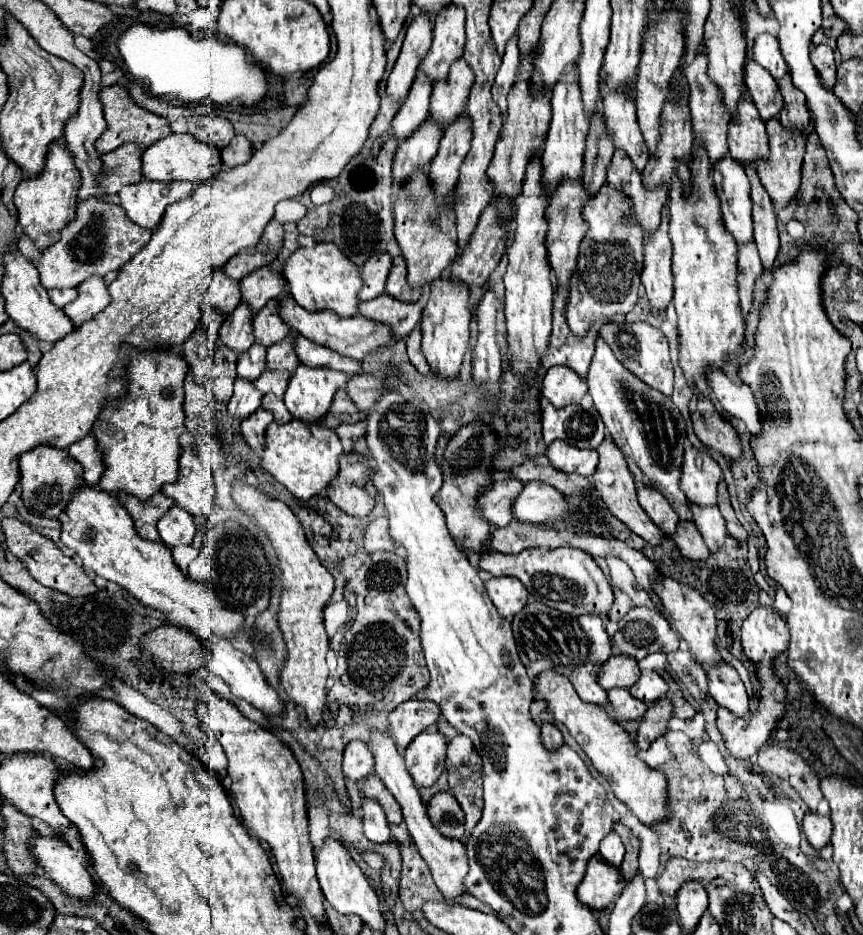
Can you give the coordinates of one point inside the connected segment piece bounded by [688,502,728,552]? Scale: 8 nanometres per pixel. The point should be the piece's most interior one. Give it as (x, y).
(709, 521)

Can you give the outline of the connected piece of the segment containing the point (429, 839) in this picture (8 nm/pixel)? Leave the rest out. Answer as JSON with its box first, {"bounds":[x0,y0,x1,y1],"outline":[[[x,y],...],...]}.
{"bounds":[368,732,468,900],"outline":[[[374,732],[372,734],[372,740],[368,742],[374,758],[376,758],[376,766],[374,766],[374,772],[380,776],[380,780],[384,782],[384,786],[390,790],[390,794],[398,800],[398,804],[402,806],[402,812],[404,812],[404,824],[418,848],[418,852],[422,854],[424,862],[430,866],[432,870],[432,876],[434,876],[434,882],[436,886],[440,888],[440,892],[444,894],[446,900],[454,900],[456,896],[464,894],[466,888],[462,884],[464,876],[468,874],[468,862],[466,862],[466,852],[464,852],[464,844],[460,840],[454,840],[454,838],[446,838],[446,836],[440,836],[440,832],[436,832],[436,828],[432,826],[428,814],[426,814],[426,804],[422,802],[420,798],[420,792],[418,788],[414,786],[414,780],[410,776],[410,772],[406,770],[406,764],[404,764],[404,756],[396,750],[396,744],[390,736],[386,734],[380,734],[380,732]]]}

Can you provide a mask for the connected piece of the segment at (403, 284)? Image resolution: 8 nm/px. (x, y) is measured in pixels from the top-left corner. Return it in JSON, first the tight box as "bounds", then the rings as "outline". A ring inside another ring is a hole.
{"bounds":[386,256,424,302],"outline":[[[404,256],[394,258],[394,266],[392,266],[392,272],[388,276],[388,284],[386,284],[386,294],[394,296],[402,302],[418,302],[424,296],[424,292],[412,292],[412,288],[408,288]]]}

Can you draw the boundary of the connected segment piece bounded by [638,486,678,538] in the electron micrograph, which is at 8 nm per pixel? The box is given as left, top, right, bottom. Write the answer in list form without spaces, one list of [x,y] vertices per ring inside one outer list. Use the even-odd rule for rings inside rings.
[[[640,486],[638,502],[646,510],[646,514],[654,520],[654,524],[664,532],[664,536],[670,538],[670,534],[676,530],[678,516],[676,516],[676,512],[672,512],[672,506],[668,504],[668,500],[664,500],[664,496],[660,496],[660,492]]]

